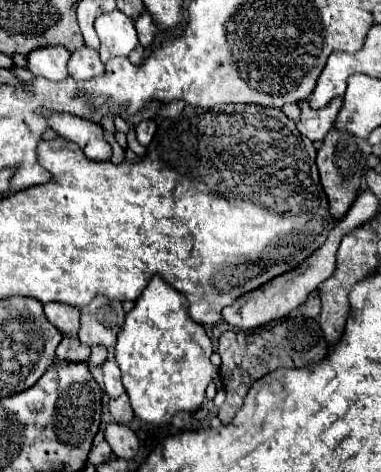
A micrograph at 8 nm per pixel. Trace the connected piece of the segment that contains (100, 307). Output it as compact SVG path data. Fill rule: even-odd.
M96 296L84 310L80 312L80 332L78 338L86 346L104 344L106 348L112 348L116 342L116 330L102 324L102 320L120 320L120 328L124 324L124 310L122 302L108 300Z

